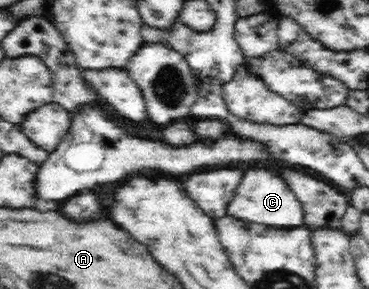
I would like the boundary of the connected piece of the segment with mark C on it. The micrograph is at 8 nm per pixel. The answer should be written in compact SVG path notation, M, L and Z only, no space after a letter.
M249 172L245 182L237 188L226 215L235 216L239 220L251 220L265 226L281 226L287 229L306 225L303 203L297 199L295 191L285 184L283 178L271 172Z

